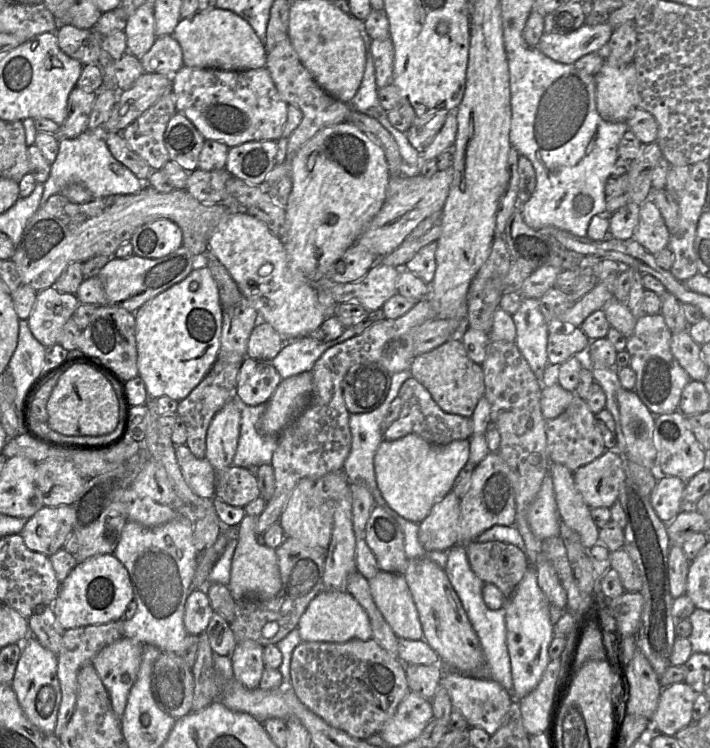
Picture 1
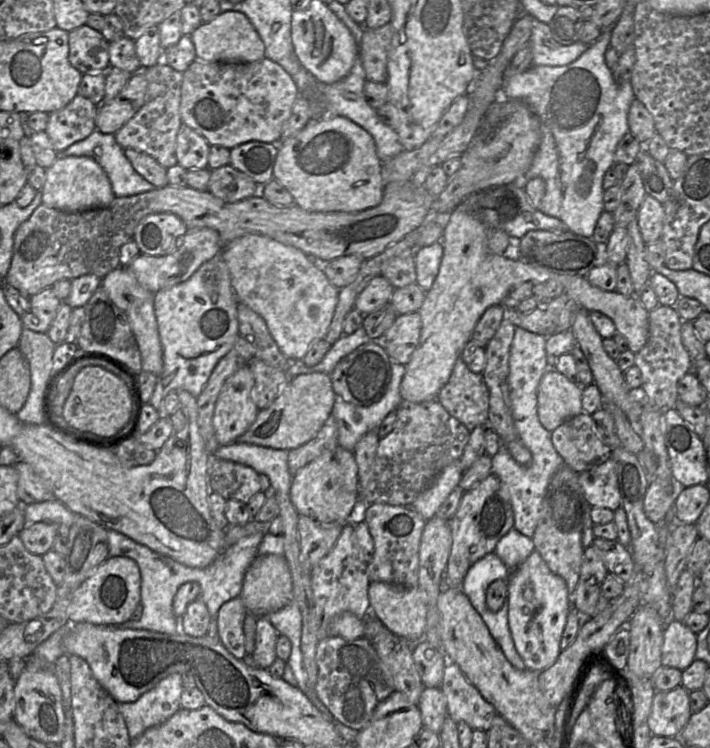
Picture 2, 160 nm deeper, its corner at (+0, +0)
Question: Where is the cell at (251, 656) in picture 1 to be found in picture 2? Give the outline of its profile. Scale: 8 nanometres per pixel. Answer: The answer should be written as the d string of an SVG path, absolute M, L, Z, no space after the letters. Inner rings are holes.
M267 617L257 619L255 649L251 655L256 667L268 669L275 661L278 637L278 632Z

